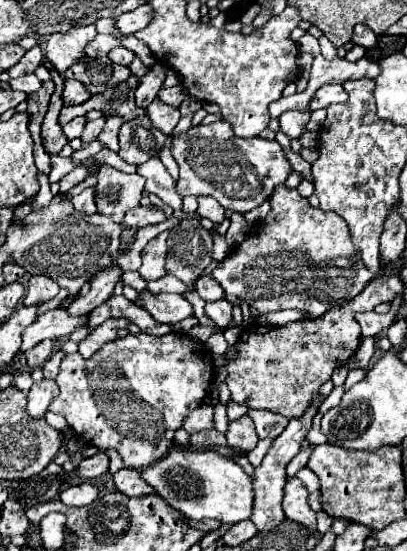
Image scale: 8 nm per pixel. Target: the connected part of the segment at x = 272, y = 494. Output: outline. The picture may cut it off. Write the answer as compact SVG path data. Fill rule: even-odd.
M315 393L311 405L309 405L309 409L303 413L303 417L299 417L299 419L289 419L287 429L285 429L277 439L273 439L273 445L271 445L271 449L267 451L263 463L253 471L253 477L255 477L255 511L253 511L253 515L251 515L251 521L255 523L257 531L271 531L271 529L275 529L275 527L285 519L283 509L281 509L283 487L285 487L285 481L287 481L287 477L285 477L285 467L287 467L287 463L299 453L301 443L305 441L305 435L307 435L307 431L311 429L311 421L313 421L313 417L315 417L319 405L321 405L321 395Z

